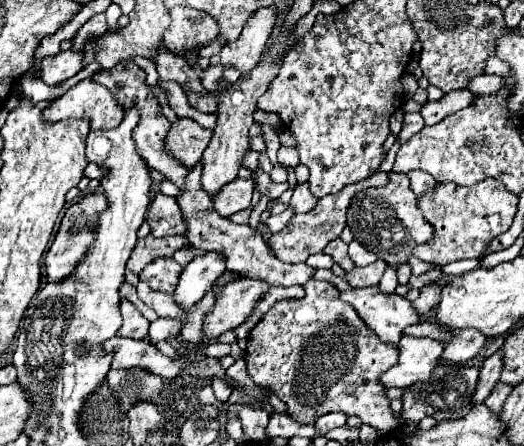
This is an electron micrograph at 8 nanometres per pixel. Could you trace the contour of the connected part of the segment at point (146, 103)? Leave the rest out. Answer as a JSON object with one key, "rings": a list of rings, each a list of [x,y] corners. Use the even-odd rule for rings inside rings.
{"rings":[[[124,61],[124,63],[118,63],[114,69],[110,71],[100,71],[92,77],[94,81],[102,83],[104,87],[108,87],[112,91],[112,95],[118,99],[118,105],[122,109],[130,109],[130,107],[136,107],[140,111],[140,123],[138,127],[134,129],[134,141],[136,141],[136,147],[138,147],[138,153],[144,157],[144,161],[158,173],[162,173],[166,179],[170,179],[178,189],[182,189],[182,185],[186,185],[186,173],[190,171],[186,165],[182,165],[176,157],[170,157],[170,153],[166,151],[166,145],[164,145],[164,139],[166,139],[166,133],[170,129],[170,123],[164,119],[162,115],[162,109],[158,105],[158,99],[156,95],[148,89],[148,85],[144,83],[146,79],[146,73],[134,63],[134,61]]]}

